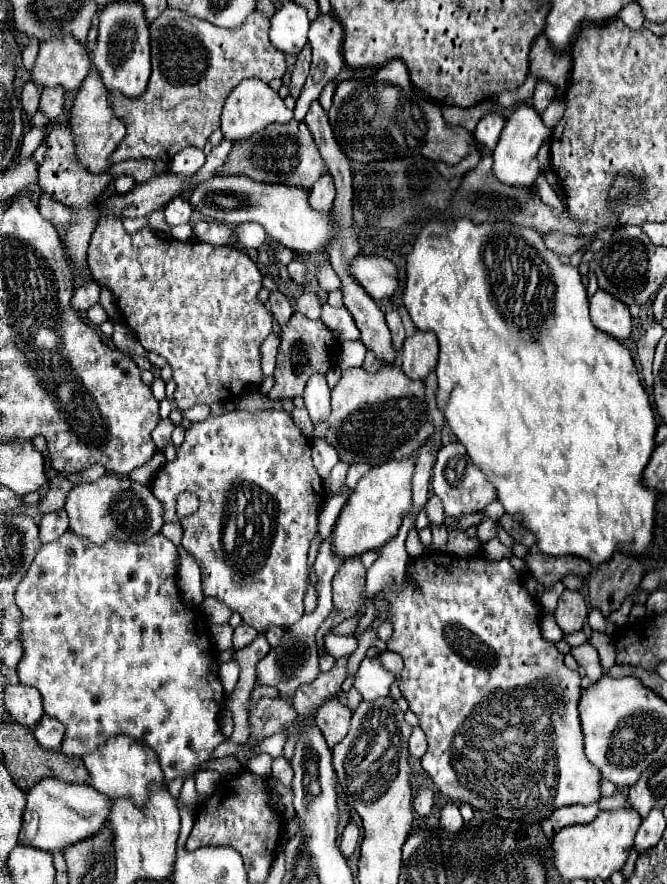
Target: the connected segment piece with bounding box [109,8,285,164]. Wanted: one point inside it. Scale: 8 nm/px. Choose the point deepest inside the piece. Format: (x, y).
(194, 65)

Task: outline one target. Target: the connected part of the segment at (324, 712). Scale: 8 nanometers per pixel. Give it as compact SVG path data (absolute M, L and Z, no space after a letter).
M337 698L323 702L315 714L315 724L319 726L323 738L327 740L327 746L331 748L345 738L349 730L349 720L351 720L351 710L343 706Z

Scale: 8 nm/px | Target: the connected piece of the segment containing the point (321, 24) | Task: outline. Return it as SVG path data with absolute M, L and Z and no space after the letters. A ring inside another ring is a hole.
M321 14L311 22L309 44L313 48L311 72L294 108L294 119L303 120L311 102L319 98L323 86L337 78L343 68L343 24L333 14Z

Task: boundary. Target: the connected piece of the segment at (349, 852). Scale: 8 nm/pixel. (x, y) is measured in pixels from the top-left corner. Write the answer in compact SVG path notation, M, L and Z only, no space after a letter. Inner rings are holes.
M349 822L343 830L343 836L341 836L341 852L343 852L345 858L351 858L355 854L357 846L359 846L359 840L361 840L359 828L353 822Z

